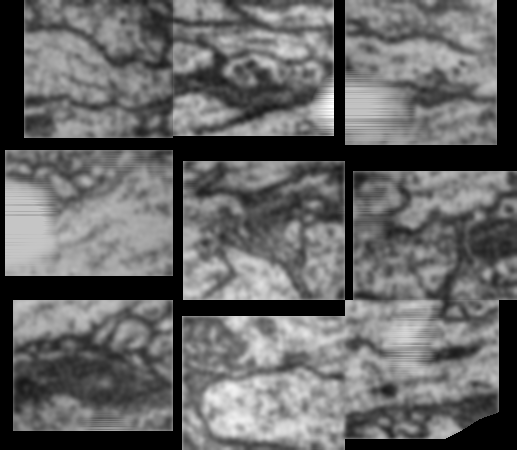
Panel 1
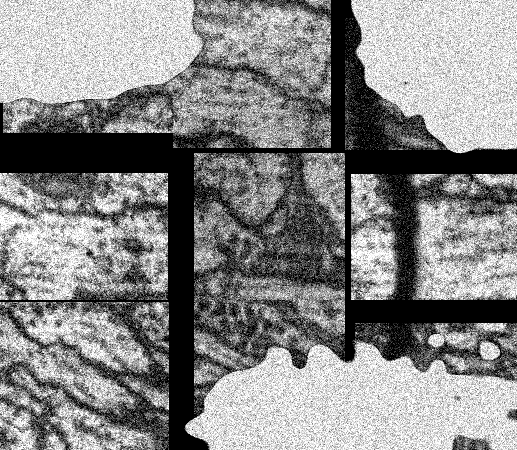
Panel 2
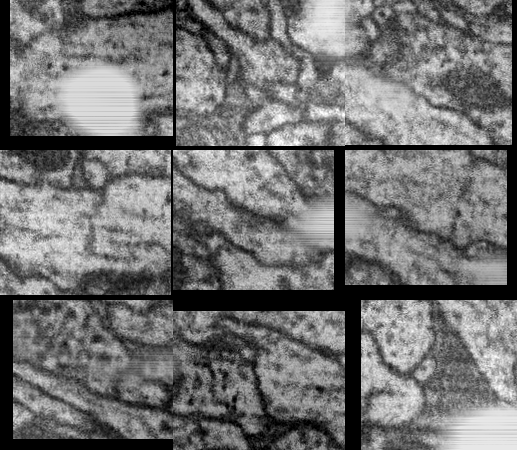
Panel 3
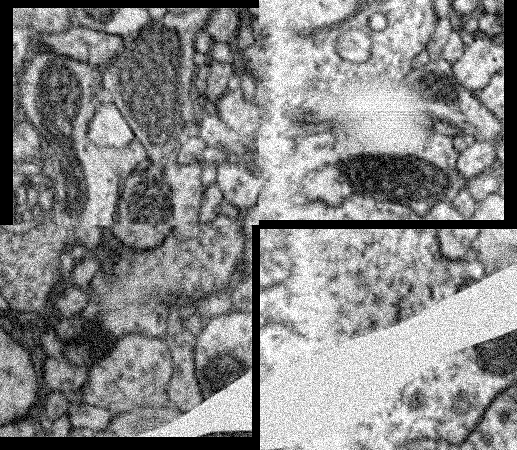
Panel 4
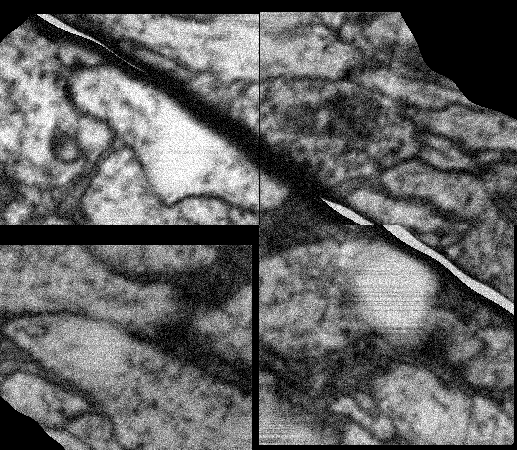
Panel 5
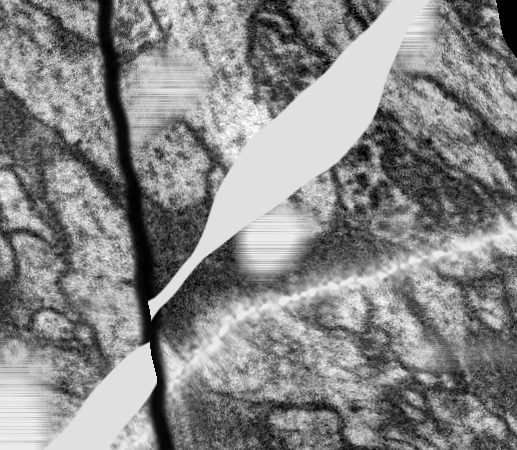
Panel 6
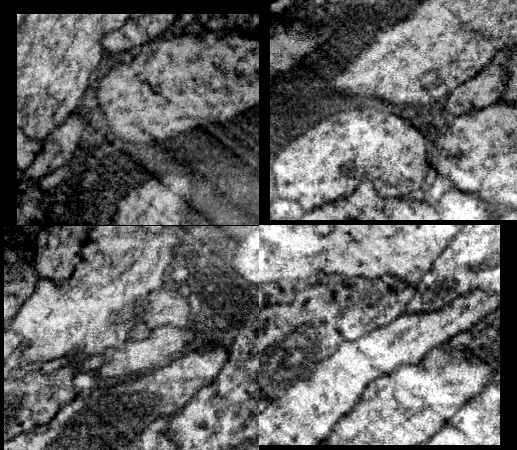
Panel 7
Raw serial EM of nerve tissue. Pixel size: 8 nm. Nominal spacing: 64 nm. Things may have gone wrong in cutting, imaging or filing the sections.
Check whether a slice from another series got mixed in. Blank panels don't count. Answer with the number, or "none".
4

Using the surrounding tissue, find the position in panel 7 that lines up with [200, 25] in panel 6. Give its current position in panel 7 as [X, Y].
[405, 240]

